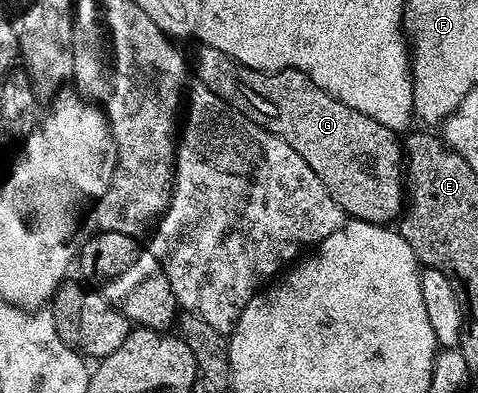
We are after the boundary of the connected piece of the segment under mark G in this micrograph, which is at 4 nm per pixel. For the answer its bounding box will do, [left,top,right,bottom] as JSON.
[192,44,404,225]

